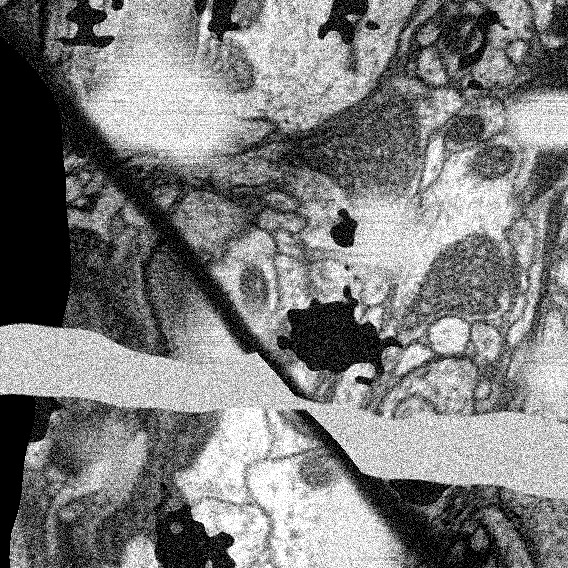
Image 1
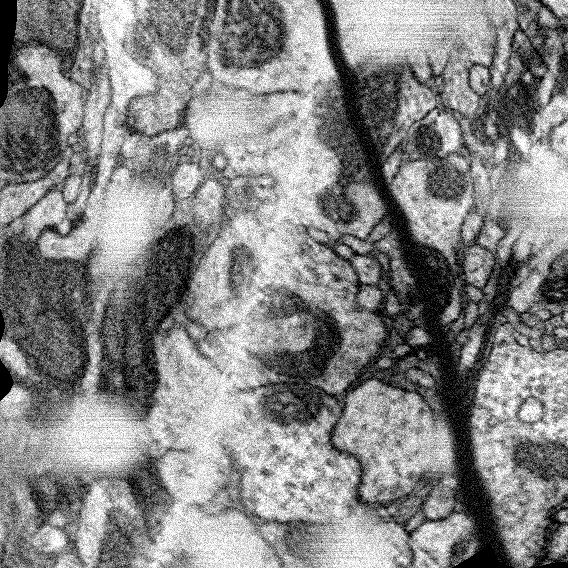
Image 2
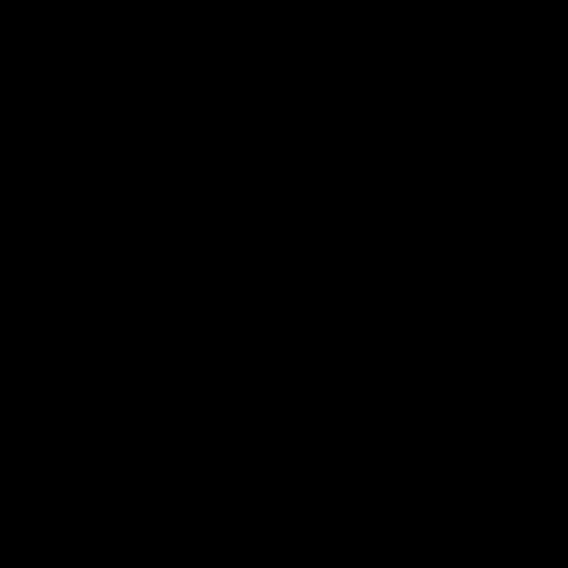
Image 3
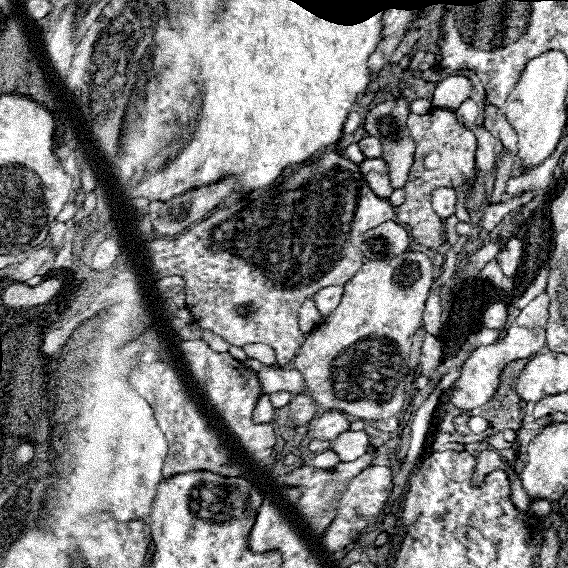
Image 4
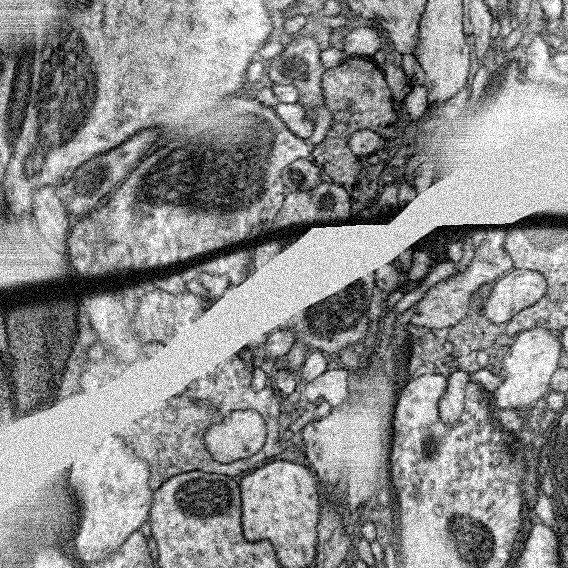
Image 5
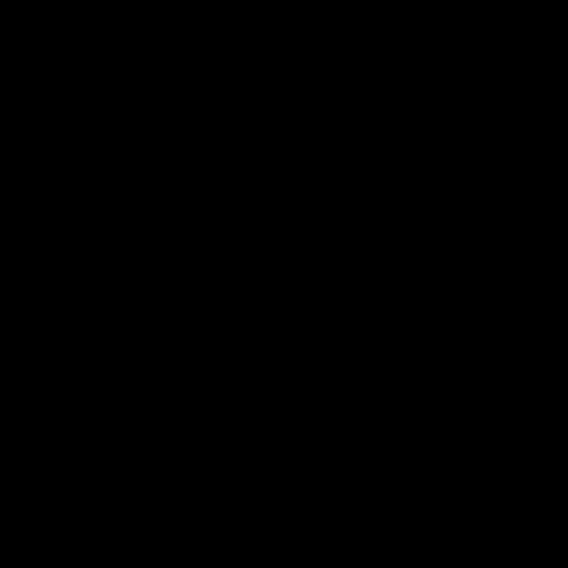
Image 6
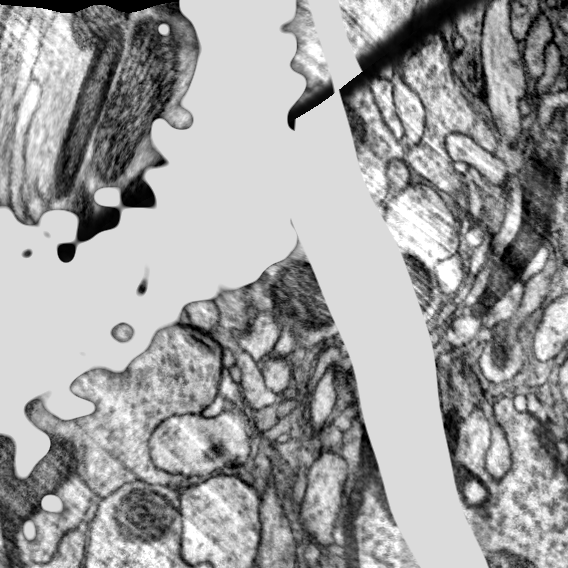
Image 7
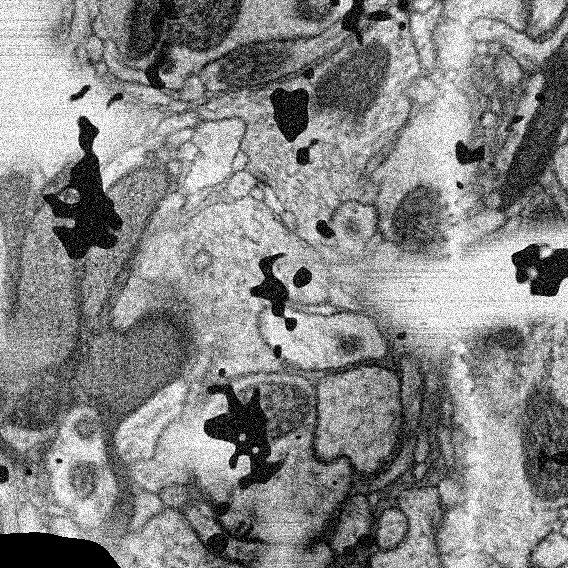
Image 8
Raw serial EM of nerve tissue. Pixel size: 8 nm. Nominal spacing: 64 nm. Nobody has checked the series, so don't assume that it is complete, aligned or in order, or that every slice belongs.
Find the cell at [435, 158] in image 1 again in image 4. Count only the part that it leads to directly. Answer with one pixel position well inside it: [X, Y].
[327, 300]

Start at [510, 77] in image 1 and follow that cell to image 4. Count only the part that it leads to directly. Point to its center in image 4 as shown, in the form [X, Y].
[445, 153]

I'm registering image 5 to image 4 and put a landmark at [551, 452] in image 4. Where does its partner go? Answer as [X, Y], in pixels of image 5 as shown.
[523, 368]

